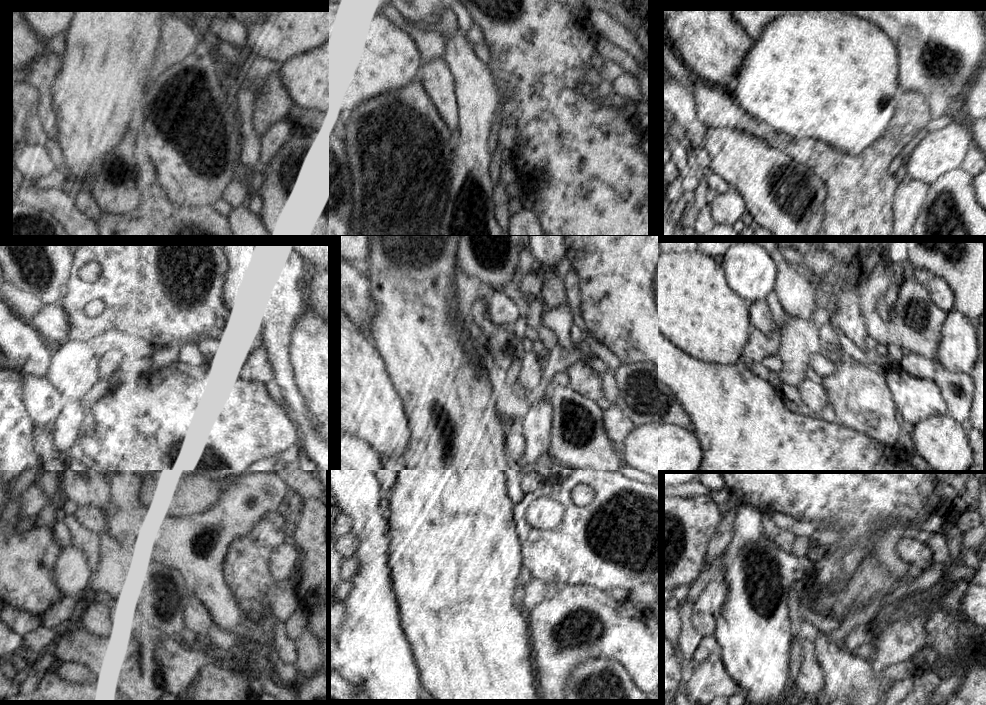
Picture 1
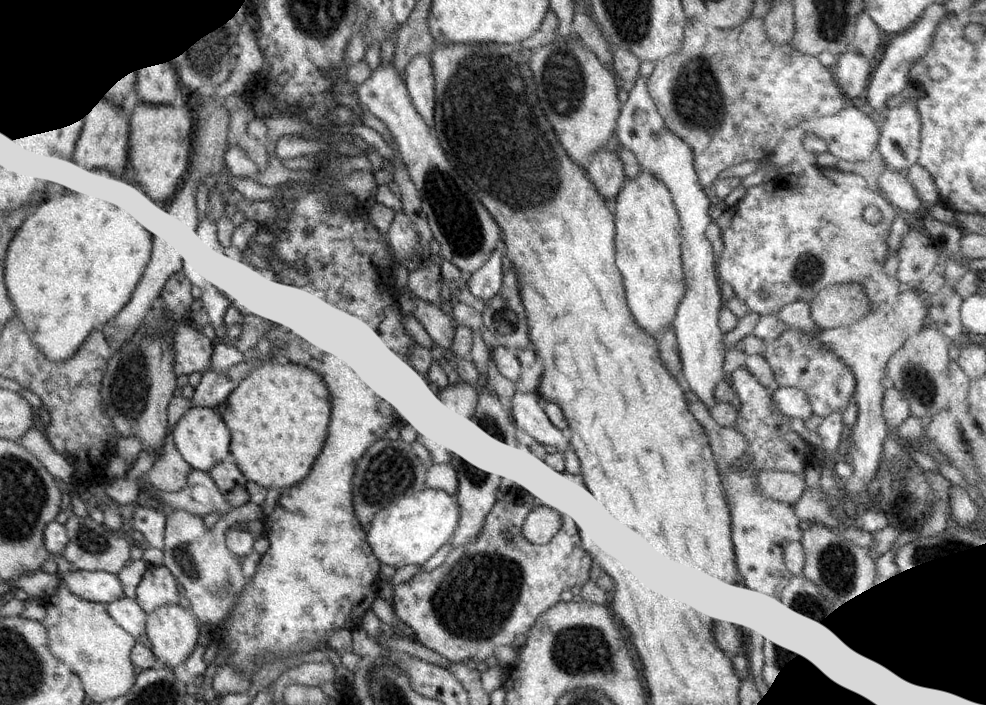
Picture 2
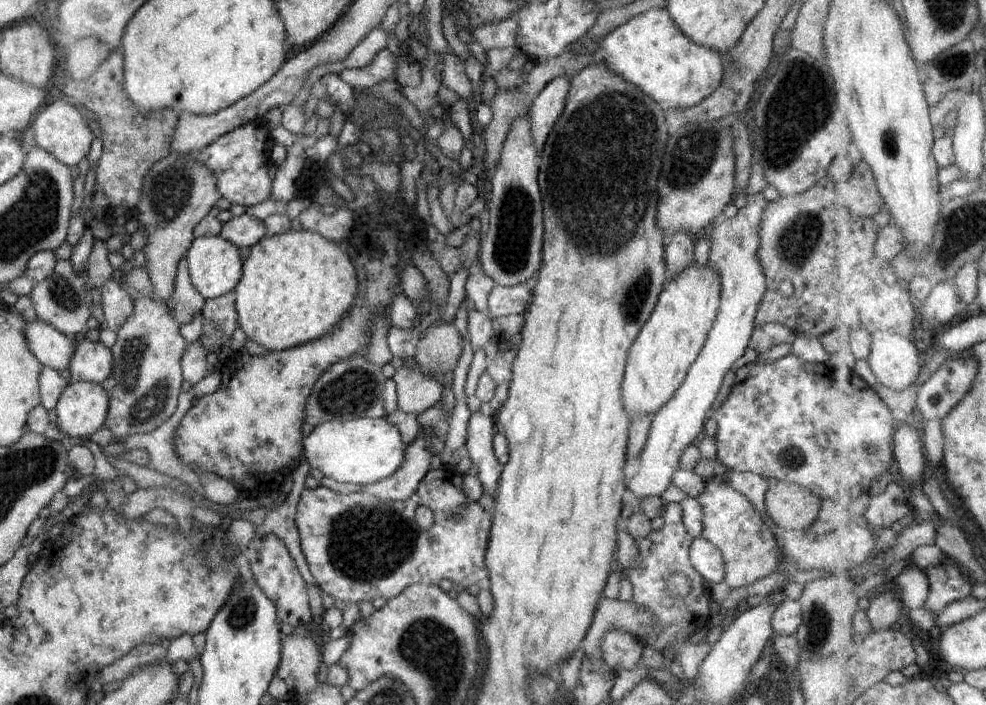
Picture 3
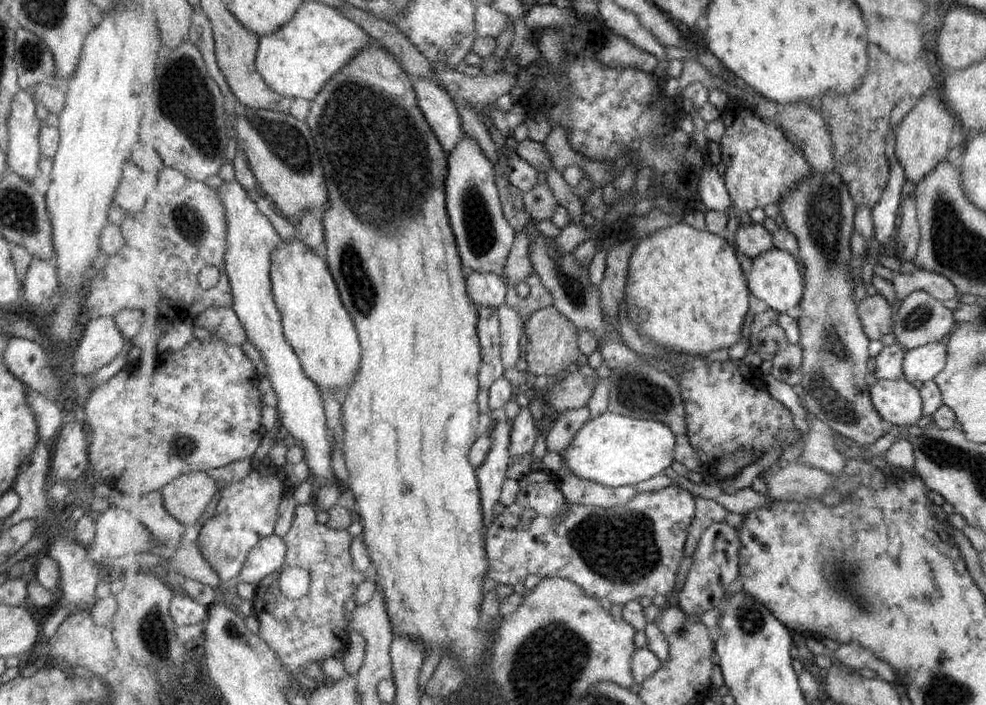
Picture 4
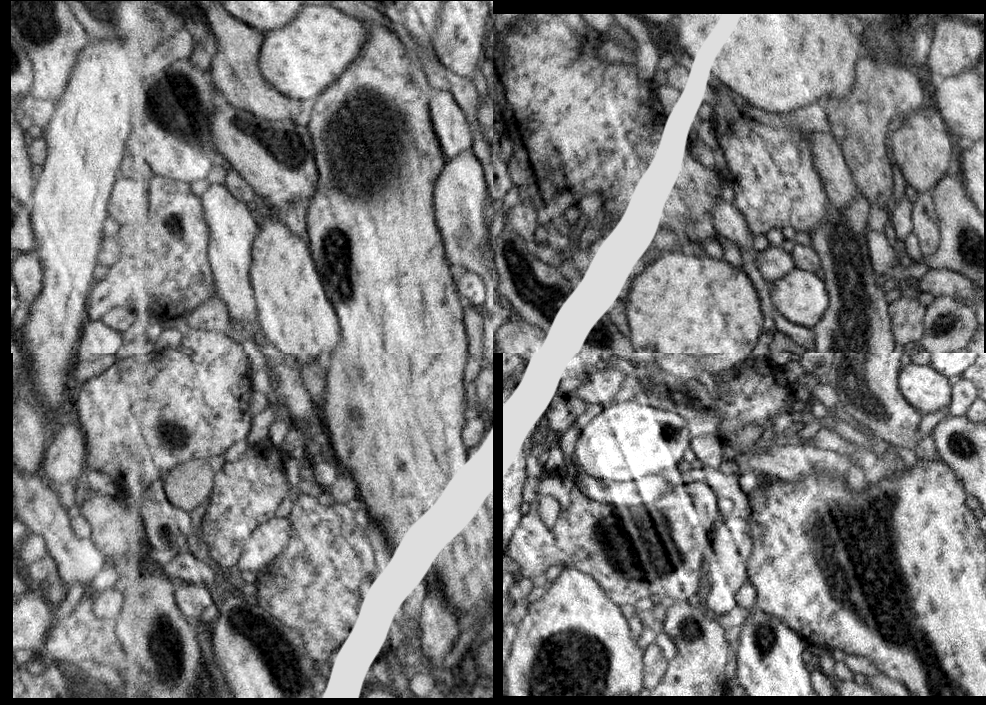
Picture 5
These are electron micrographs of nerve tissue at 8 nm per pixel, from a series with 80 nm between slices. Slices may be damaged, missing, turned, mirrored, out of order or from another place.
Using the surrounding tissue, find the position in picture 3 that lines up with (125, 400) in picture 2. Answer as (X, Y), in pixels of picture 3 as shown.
(171, 189)

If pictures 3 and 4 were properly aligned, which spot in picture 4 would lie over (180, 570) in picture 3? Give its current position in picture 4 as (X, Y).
(810, 563)

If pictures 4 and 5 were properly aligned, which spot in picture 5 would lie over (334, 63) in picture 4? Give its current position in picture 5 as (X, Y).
(349, 67)

